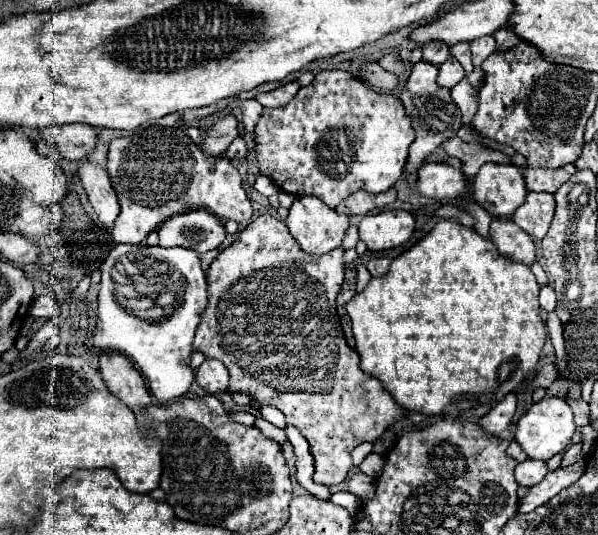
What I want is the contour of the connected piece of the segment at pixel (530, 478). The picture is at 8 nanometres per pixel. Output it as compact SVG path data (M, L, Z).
M523 461L515 467L515 479L519 485L523 487L533 487L537 483L541 483L545 479L545 475L549 473L547 461Z

